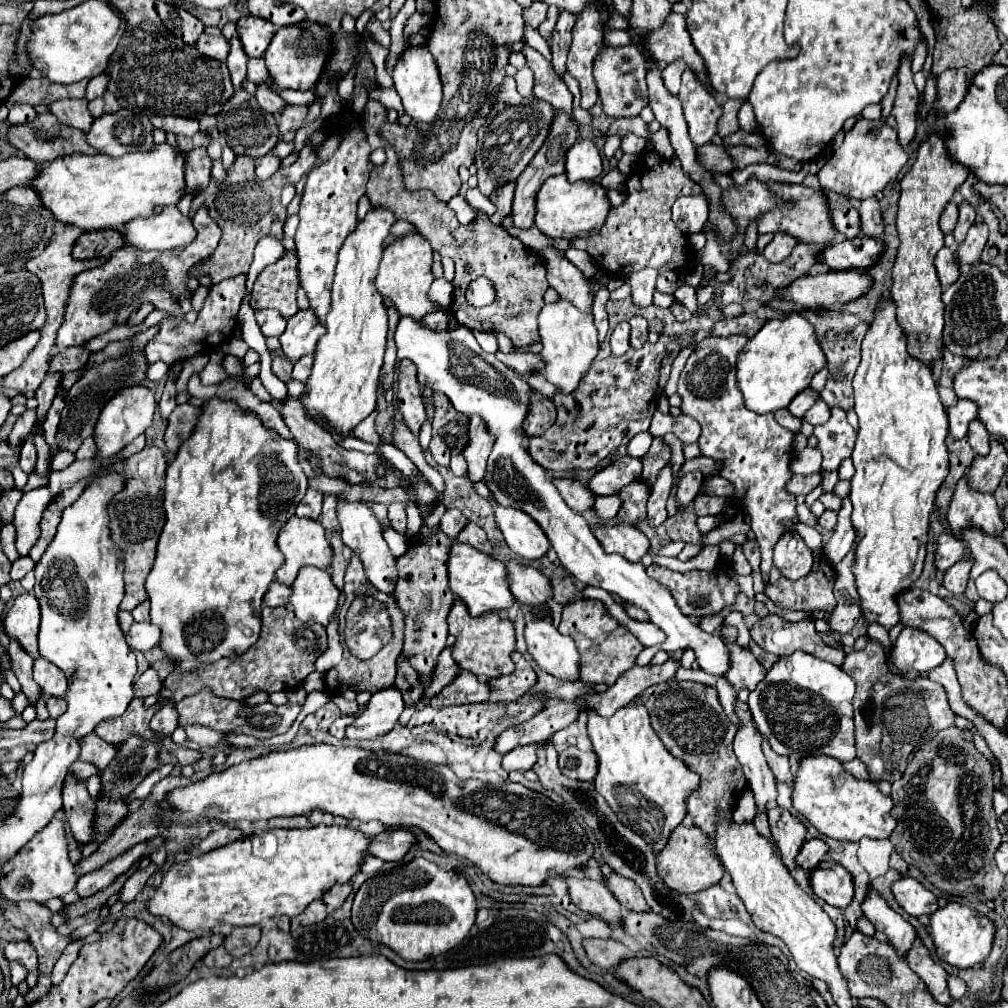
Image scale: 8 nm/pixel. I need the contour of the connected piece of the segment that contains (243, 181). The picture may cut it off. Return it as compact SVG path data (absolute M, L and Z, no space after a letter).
M237 157L235 165L227 171L227 179L221 185L211 181L207 191L193 197L191 217L199 209L199 205L205 203L209 207L211 217L219 223L223 237L221 237L217 251L205 263L199 263L191 269L191 273L189 273L191 277L209 275L213 283L219 283L219 281L235 277L239 273L247 273L251 267L251 261L253 261L253 249L255 249L257 241L265 235L275 235L275 237L283 235L285 207L279 203L279 197L281 197L281 189L287 185L287 173L293 175L293 167L277 171L275 175L271 175L265 181L259 181L253 175L253 167L255 167L255 159Z

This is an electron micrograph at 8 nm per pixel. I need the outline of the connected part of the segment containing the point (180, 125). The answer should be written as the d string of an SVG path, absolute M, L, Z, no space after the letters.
M151 117L153 127L159 127L163 131L171 131L175 135L195 135L199 133L199 121L197 119L183 119L183 117Z

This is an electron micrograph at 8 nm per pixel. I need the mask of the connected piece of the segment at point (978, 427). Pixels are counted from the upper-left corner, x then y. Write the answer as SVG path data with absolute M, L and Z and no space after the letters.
M973 421L967 431L967 439L977 455L987 455L989 453L989 433L981 421Z

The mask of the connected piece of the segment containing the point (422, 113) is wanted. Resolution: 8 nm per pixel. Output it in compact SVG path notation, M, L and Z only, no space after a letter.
M417 47L417 49L407 49L403 53L403 57L399 59L399 63L395 65L393 71L393 83L395 89L401 97L403 103L403 111L419 123L431 123L441 107L441 81L439 81L439 73L437 73L437 65L431 57L431 53L425 47Z

